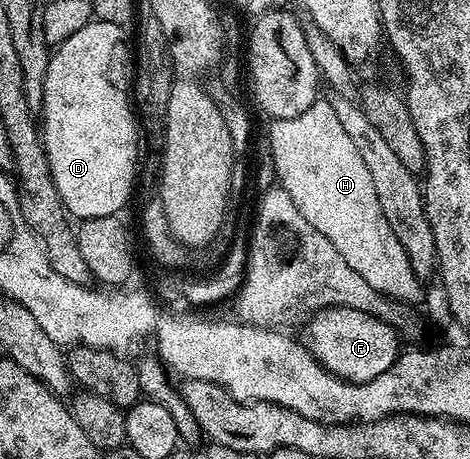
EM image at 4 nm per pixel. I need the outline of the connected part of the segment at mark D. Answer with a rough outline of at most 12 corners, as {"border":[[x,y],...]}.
{"border":[[89,22],[51,53],[42,146],[66,213],[121,215],[132,50]]}

